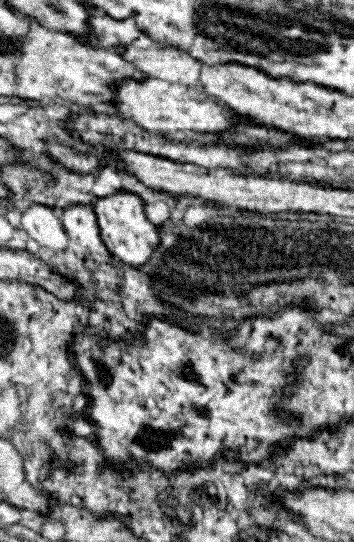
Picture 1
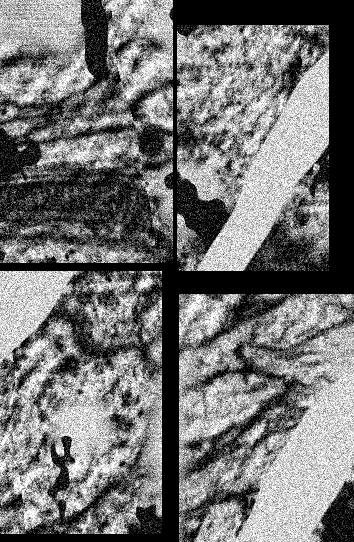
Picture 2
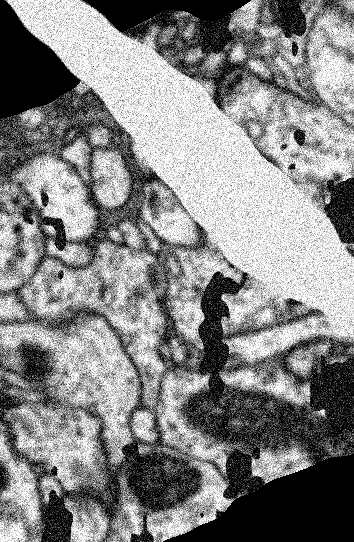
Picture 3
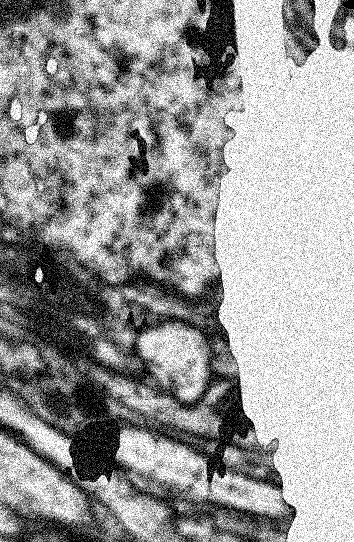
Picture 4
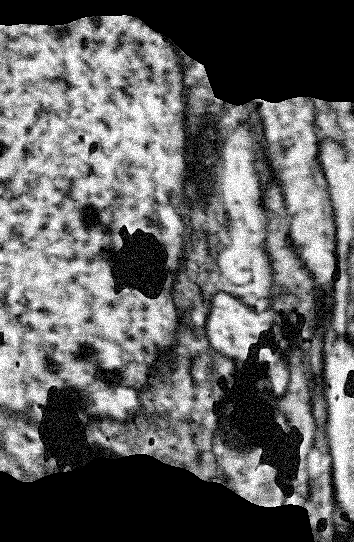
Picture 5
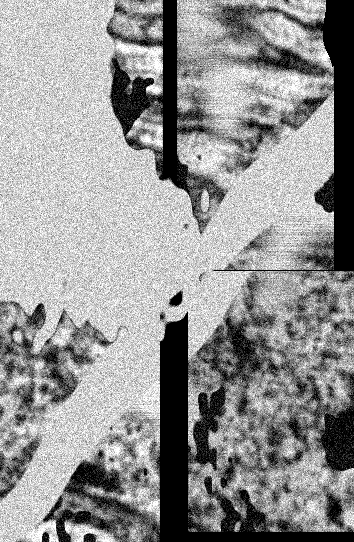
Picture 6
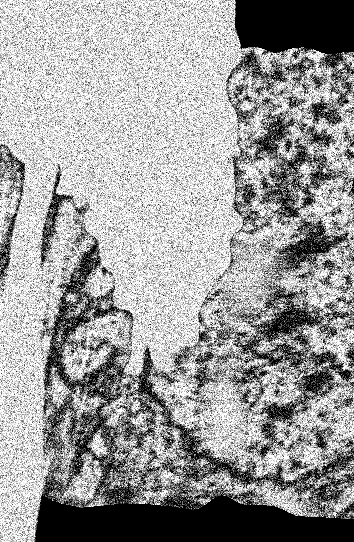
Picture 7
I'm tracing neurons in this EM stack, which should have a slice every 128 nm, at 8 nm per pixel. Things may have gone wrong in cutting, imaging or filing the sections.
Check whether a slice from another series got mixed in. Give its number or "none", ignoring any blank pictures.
3

